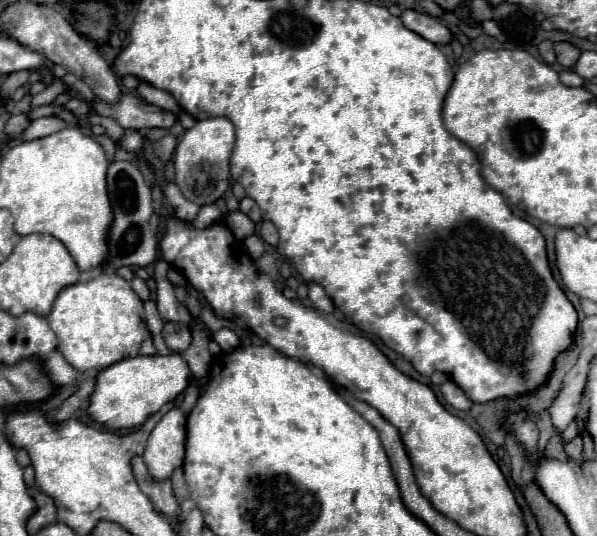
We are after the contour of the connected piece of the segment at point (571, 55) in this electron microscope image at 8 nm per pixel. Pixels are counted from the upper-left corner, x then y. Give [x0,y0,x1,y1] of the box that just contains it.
[555,43,581,69]

